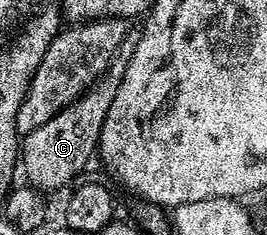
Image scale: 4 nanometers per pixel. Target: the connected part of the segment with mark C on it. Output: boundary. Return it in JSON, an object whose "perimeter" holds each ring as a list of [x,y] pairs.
{"perimeter":[[[125,32],[114,59],[108,64],[108,70],[99,77],[96,84],[86,90],[74,103],[58,111],[54,119],[46,119],[46,123],[42,123],[38,131],[23,134],[22,173],[28,176],[27,184],[31,188],[49,191],[48,189],[60,189],[63,185],[71,186],[77,180],[75,177],[87,167],[88,160],[97,156],[100,132],[110,111],[110,103],[114,103],[118,87],[122,87],[126,67],[134,55],[134,47],[138,47],[139,38],[139,32]]]}

